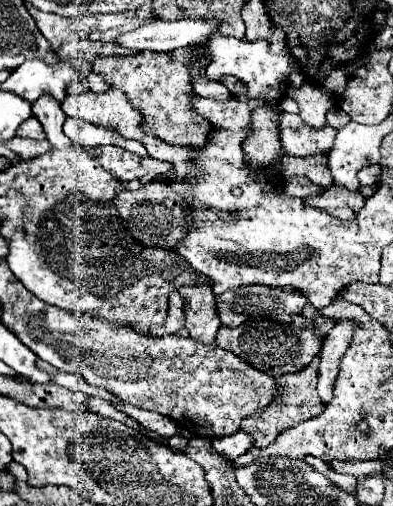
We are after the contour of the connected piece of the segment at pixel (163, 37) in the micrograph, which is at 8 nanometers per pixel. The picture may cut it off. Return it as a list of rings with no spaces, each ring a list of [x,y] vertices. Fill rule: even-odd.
[[[197,18],[197,20],[153,20],[117,38],[117,44],[133,50],[151,52],[171,52],[175,48],[193,46],[217,32],[225,22],[217,18]]]

